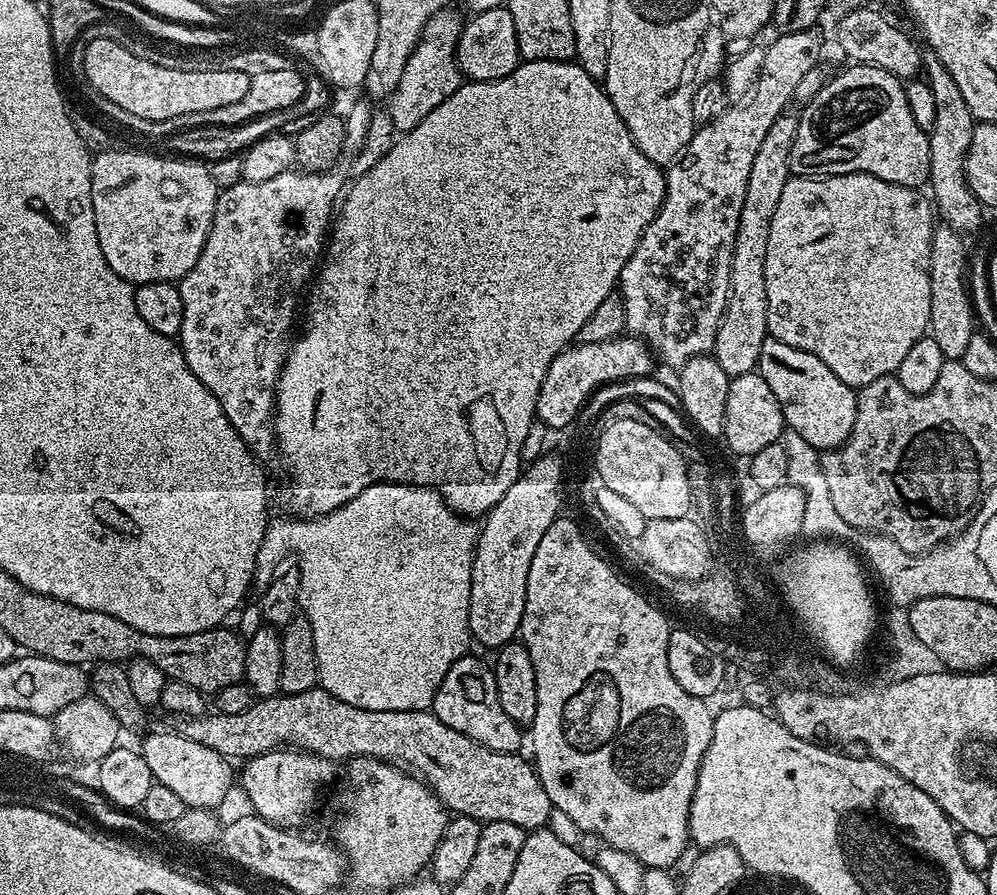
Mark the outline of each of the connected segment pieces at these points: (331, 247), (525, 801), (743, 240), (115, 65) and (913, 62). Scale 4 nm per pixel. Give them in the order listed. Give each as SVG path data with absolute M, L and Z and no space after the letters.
M526 60L521 62L506 78L461 83L460 88L454 90L454 94L450 94L450 98L446 98L446 102L442 102L442 106L434 106L434 110L430 110L430 114L426 114L426 118L422 118L422 122L418 122L418 126L403 133L399 139L400 141L369 172L362 173L353 182L352 189L350 189L350 184L347 191L343 193L342 203L335 213L334 223L330 228L326 255L319 265L318 275L315 277L314 287L311 289L311 292L313 291L312 297L310 297L310 292L306 300L308 321L304 324L305 332L301 336L299 333L295 337L287 356L284 357L280 376L276 380L275 451L278 456L280 452L285 466L288 467L289 509L287 508L287 511L297 517L309 518L330 514L334 510L346 506L346 502L350 502L350 498L362 494L362 490L375 484L413 484L423 488L435 488L439 491L440 497L461 516L465 518L487 516L491 508L498 506L498 502L502 502L502 494L506 494L506 490L510 490L510 486L514 486L514 482L520 477L526 434L530 434L530 426L537 419L536 407L538 406L539 391L542 390L543 379L546 378L550 364L554 362L554 358L557 358L561 351L575 341L582 326L589 321L594 310L598 310L602 301L617 291L622 266L626 266L630 254L634 254L646 226L655 218L656 211L659 210L664 201L665 169L661 165L650 162L650 158L646 158L646 154L642 154L642 150L638 150L630 130L626 130L626 122L622 122L622 118L618 118L618 110L614 110L614 102L610 102L601 81L595 76L586 74L586 70L582 70L582 66L572 60Z
M317 686L302 690L302 694L285 692L265 696L257 699L246 710L242 710L242 714L216 712L190 716L181 719L179 724L178 731L181 736L190 738L190 742L210 746L210 750L229 758L251 758L286 747L312 752L315 756L333 762L347 762L355 760L357 756L373 756L376 760L384 760L395 768L403 768L423 780L444 803L449 813L469 816L481 822L514 822L514 826L519 828L535 830L545 827L549 823L547 820L554 816L550 794L546 794L540 775L529 761L527 764L523 760L523 755L490 750L474 742L474 738L466 738L466 734L450 730L450 726L446 726L446 722L439 720L430 710L362 710L358 706L350 706L350 702L342 702L342 698L334 698L325 688Z
M785 112L770 126L765 141L758 148L757 157L750 168L746 197L735 234L734 255L731 258L730 290L726 310L718 326L718 338L712 352L718 366L726 370L729 378L757 371L762 354L762 342L769 340L766 322L765 266L767 239L770 238L770 223L775 207L782 198L783 187L791 177L789 166L790 150L793 148L794 134L797 133L798 118Z
M110 37L97 38L85 48L84 74L90 86L98 90L103 98L110 99L135 117L149 119L150 122L162 122L164 119L178 118L178 114L198 114L202 110L218 110L218 106L230 106L239 102L250 90L251 76L239 70L188 70L184 66L166 69L156 66L145 58L132 54L127 43L120 44Z
M856 8L846 13L836 28L836 40L852 64L865 64L886 70L901 82L915 80L921 75L922 50L916 46L917 41L912 41L898 25L891 24L882 13L872 8Z

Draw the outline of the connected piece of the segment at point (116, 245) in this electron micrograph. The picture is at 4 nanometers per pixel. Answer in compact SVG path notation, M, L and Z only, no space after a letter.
M107 155L96 161L96 212L98 246L110 262L110 270L133 286L146 282L179 282L198 262L202 246L210 234L218 189L209 165L195 158L179 158L175 163L153 160L152 157Z

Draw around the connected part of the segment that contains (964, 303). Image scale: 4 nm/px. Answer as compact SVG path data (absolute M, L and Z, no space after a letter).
M947 226L932 229L930 250L930 334L942 350L945 360L963 361L970 338L977 335L978 321L972 306L972 293L966 279L970 267L969 249L964 249L965 237Z

